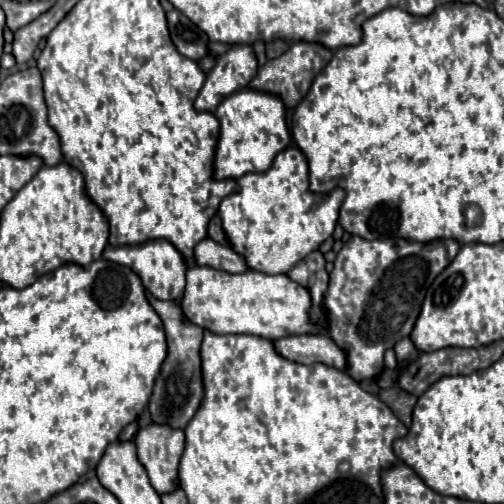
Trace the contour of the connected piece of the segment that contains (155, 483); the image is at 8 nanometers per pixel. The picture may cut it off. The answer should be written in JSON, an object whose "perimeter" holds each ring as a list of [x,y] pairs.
{"perimeter":[[[148,424],[136,436],[138,460],[144,466],[152,488],[162,494],[172,494],[178,488],[178,462],[184,450],[184,430],[168,432]]]}

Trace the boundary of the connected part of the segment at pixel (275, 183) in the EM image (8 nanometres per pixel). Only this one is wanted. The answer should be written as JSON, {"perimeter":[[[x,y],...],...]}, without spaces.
{"perimeter":[[[296,146],[278,152],[266,172],[244,174],[238,178],[238,184],[240,192],[220,202],[218,214],[232,240],[232,248],[246,258],[252,270],[264,274],[284,274],[292,264],[308,256],[308,252],[318,250],[318,246],[332,236],[340,204],[346,196],[342,188],[328,194],[310,192],[306,156]]]}

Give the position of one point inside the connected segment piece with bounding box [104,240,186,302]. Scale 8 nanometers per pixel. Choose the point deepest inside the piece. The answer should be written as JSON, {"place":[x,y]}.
{"place":[162,269]}

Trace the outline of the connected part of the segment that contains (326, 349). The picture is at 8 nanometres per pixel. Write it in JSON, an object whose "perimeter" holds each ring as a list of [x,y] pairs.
{"perimeter":[[[308,334],[288,336],[282,340],[276,340],[274,346],[284,358],[300,362],[300,364],[322,362],[322,364],[332,366],[342,372],[346,372],[346,368],[348,368],[344,350],[338,348],[334,344],[334,340],[328,336],[308,336]]]}

